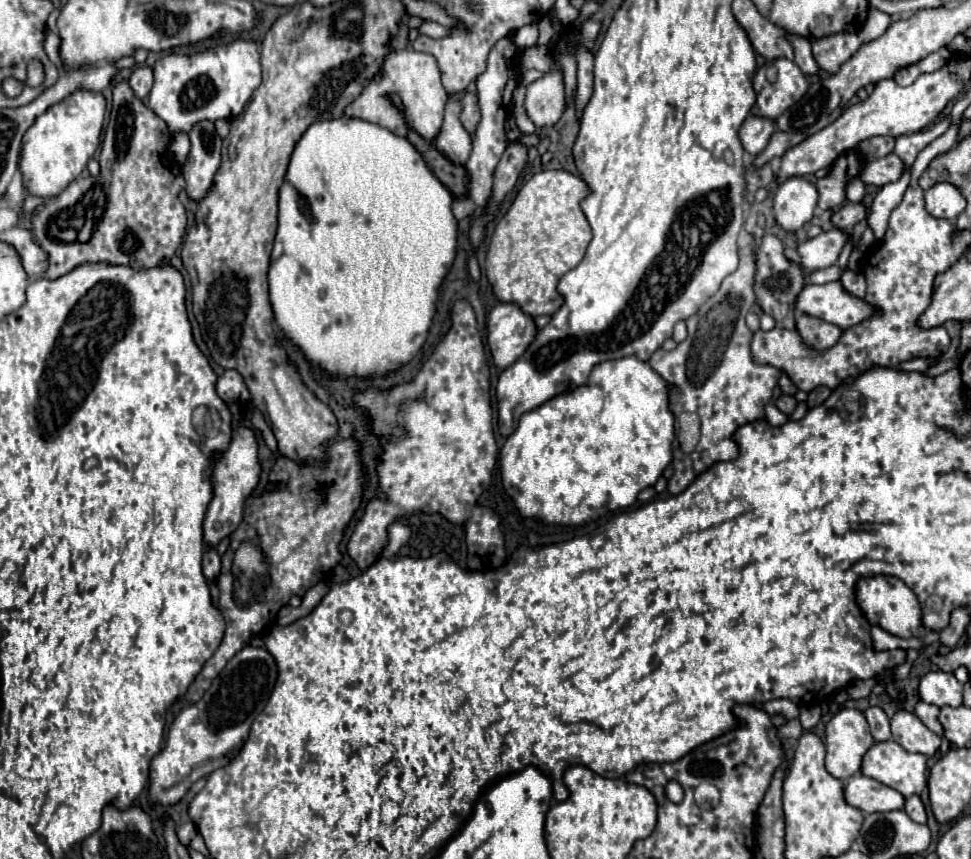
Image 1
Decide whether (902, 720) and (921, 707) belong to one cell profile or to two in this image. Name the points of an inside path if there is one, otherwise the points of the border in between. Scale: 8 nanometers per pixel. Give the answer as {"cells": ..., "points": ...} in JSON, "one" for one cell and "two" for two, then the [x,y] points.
{"cells":"two","points":[[914,713],[923,722],[923,725],[926,725],[931,731],[933,731],[933,733],[942,736]]}

